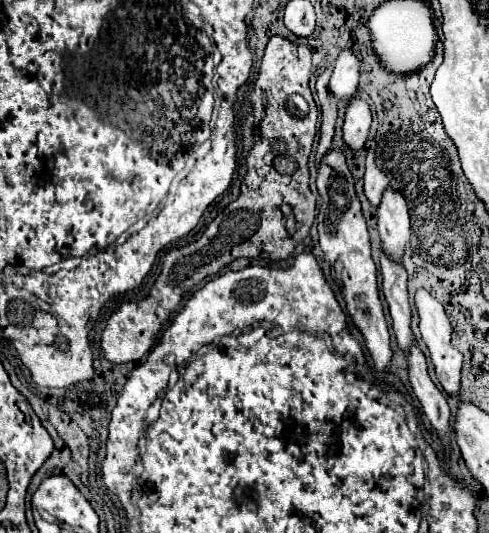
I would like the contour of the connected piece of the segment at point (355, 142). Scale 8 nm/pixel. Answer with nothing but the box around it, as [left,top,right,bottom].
[343,97,371,151]

